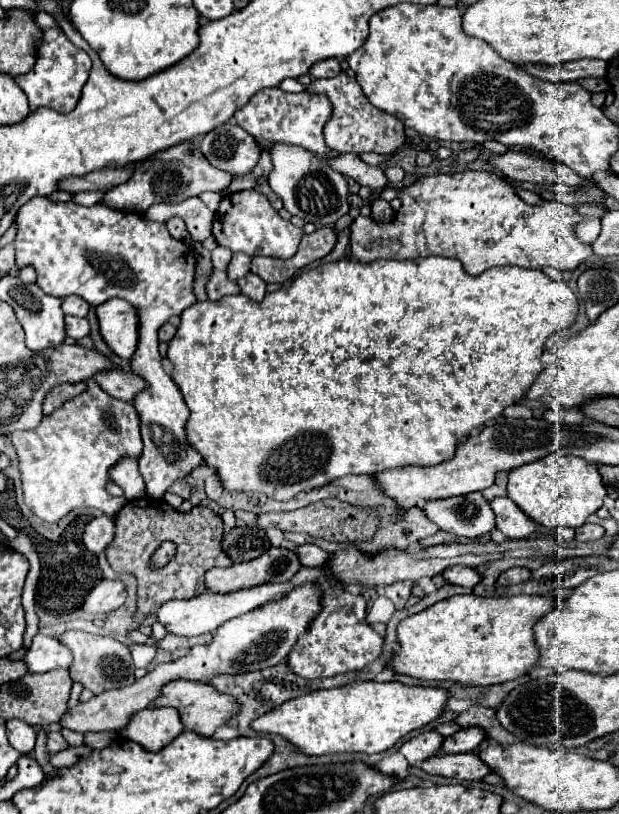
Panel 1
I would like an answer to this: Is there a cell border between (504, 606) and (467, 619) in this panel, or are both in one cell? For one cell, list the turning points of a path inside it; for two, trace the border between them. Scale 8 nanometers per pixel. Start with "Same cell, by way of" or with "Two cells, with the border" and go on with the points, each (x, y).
Same cell, by way of (483, 612), (476, 621)

